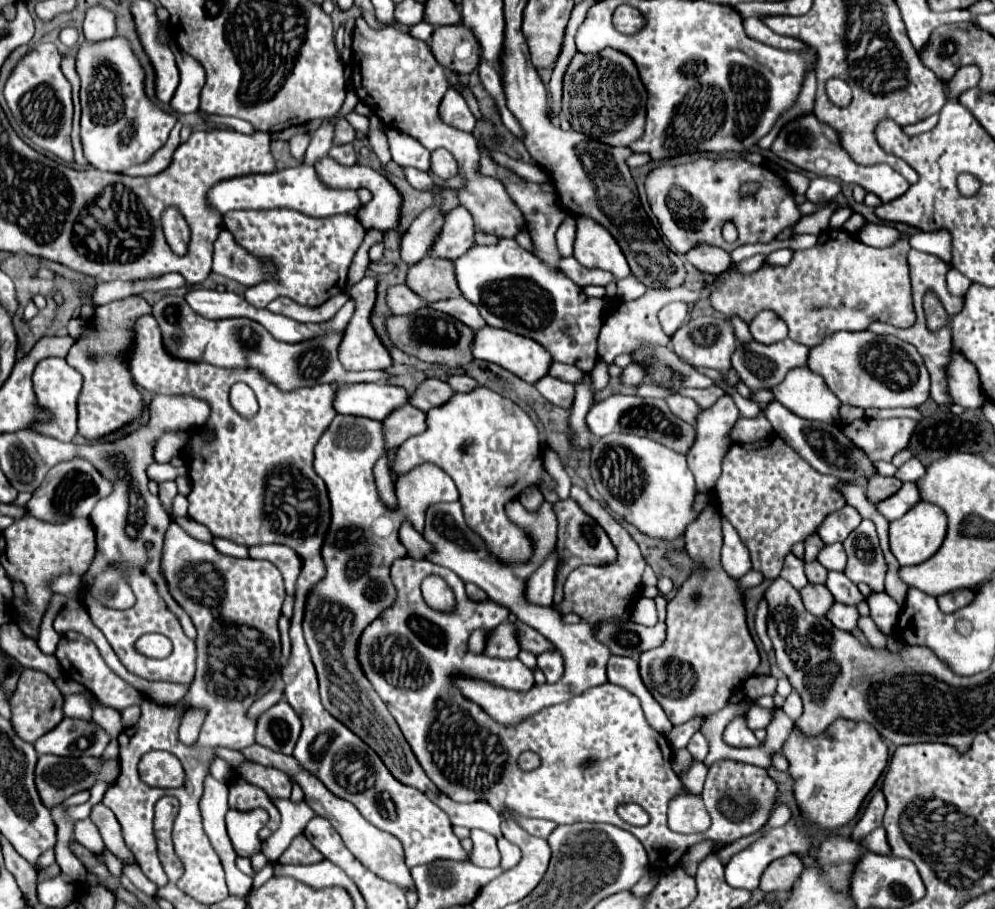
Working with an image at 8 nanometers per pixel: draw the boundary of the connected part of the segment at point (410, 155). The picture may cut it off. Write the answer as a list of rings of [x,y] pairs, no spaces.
[[[388,128],[386,136],[390,142],[390,152],[394,162],[398,162],[400,166],[412,166],[426,172],[430,170],[430,150],[426,150],[418,140],[394,128]]]

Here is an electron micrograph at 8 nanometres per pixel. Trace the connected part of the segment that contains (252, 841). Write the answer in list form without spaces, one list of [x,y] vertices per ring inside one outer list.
[[[256,808],[250,812],[228,810],[226,828],[228,828],[228,836],[238,856],[250,858],[260,852],[262,842],[258,838],[258,832],[268,822],[268,819],[268,812],[264,812],[262,808]]]

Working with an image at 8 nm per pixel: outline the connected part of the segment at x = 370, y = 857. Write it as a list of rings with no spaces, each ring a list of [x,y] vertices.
[[[248,746],[246,750],[242,750],[242,754],[256,762],[256,764],[262,764],[262,766],[274,766],[274,768],[280,768],[282,772],[286,772],[290,778],[294,778],[302,790],[304,790],[304,800],[308,802],[308,806],[314,808],[314,812],[326,820],[332,822],[332,826],[336,828],[336,832],[342,836],[342,840],[346,840],[346,848],[350,848],[350,852],[368,868],[372,870],[374,874],[378,874],[380,878],[388,880],[388,882],[394,882],[398,884],[402,890],[406,888],[414,888],[414,882],[410,878],[410,870],[408,866],[404,864],[404,850],[402,850],[402,844],[398,842],[398,838],[390,836],[388,832],[382,832],[378,828],[374,828],[370,822],[366,822],[360,812],[356,810],[354,804],[334,796],[322,782],[318,782],[316,776],[312,776],[310,772],[302,770],[300,764],[292,758],[292,756],[286,756],[286,754],[278,754],[278,752],[272,752],[272,750],[266,750],[264,746]]]

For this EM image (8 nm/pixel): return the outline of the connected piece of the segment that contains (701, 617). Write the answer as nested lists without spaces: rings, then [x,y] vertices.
[[[706,508],[686,530],[686,552],[698,566],[668,602],[668,636],[662,646],[642,652],[638,670],[644,686],[666,710],[670,722],[684,724],[694,716],[722,710],[730,696],[742,688],[746,678],[760,664],[756,642],[746,624],[744,592],[736,578],[728,576],[720,564],[722,526],[720,512]]]

